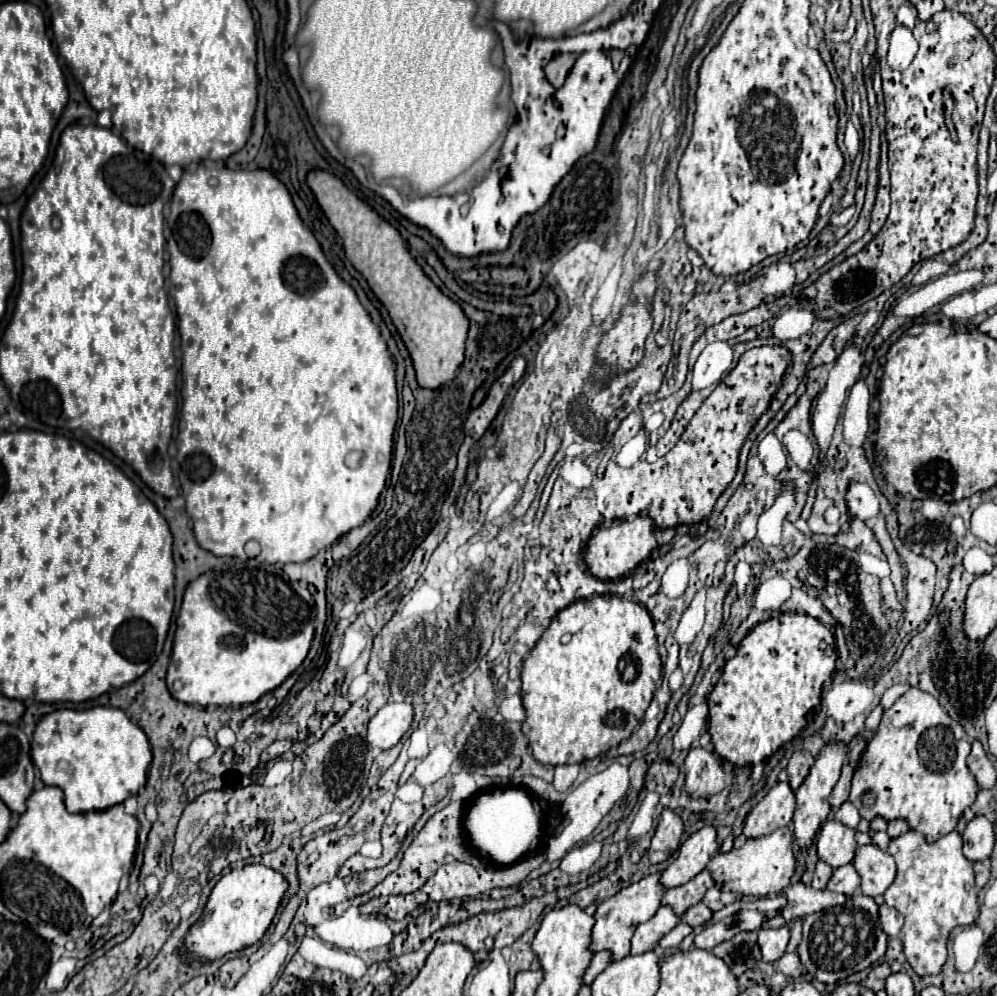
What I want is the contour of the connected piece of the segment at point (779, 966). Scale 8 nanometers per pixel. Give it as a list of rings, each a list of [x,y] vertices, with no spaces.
[[[797,951],[785,953],[785,955],[775,963],[775,969],[781,971],[781,973],[785,973],[787,977],[793,977],[793,979],[797,979],[797,977],[801,977],[801,975],[805,973],[805,967],[803,967],[803,963],[799,961]]]

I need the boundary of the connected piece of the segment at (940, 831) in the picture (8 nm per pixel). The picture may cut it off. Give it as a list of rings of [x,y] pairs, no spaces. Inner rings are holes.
[[[911,687],[893,707],[885,709],[879,731],[867,743],[855,769],[849,801],[867,821],[873,817],[905,819],[909,829],[925,835],[927,843],[935,843],[955,829],[963,809],[977,797],[979,787],[965,763],[969,751],[971,743],[963,727],[947,715],[933,695]],[[865,791],[877,795],[873,807],[861,805],[861,793]]]

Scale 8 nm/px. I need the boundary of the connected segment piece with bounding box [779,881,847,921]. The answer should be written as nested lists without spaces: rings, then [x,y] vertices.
[[[801,881],[789,885],[787,891],[785,891],[785,897],[787,897],[787,905],[779,911],[779,915],[785,921],[823,911],[827,907],[843,905],[847,901],[847,895],[839,895],[839,893],[833,893],[833,891],[827,891],[827,889],[817,891],[809,885],[803,885]]]

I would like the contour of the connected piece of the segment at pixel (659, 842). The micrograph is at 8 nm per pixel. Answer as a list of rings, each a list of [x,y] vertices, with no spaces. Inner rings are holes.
[[[663,809],[659,823],[657,823],[657,829],[655,829],[655,835],[653,835],[651,845],[649,845],[649,851],[647,851],[649,861],[663,863],[665,859],[669,859],[679,847],[681,833],[683,833],[681,817],[671,809]]]

